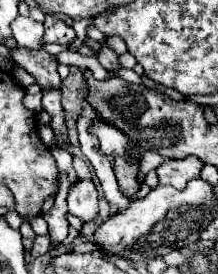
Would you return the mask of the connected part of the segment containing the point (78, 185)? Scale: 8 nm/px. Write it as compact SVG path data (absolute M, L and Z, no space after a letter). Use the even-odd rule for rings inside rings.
M77 179L67 195L69 213L79 217L81 221L91 221L97 215L97 191L91 179Z

